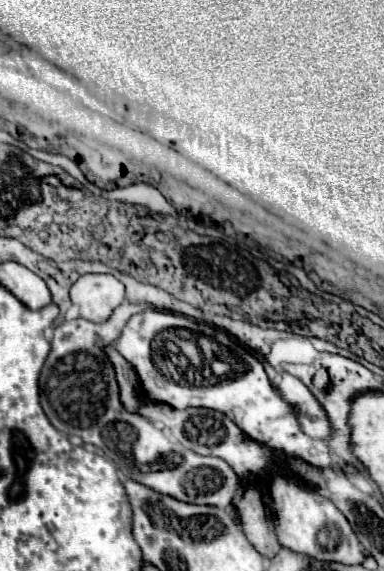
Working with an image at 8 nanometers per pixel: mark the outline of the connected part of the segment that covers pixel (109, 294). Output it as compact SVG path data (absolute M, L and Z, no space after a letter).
M85 274L73 284L71 300L79 306L81 318L105 322L125 302L125 286L111 274Z

